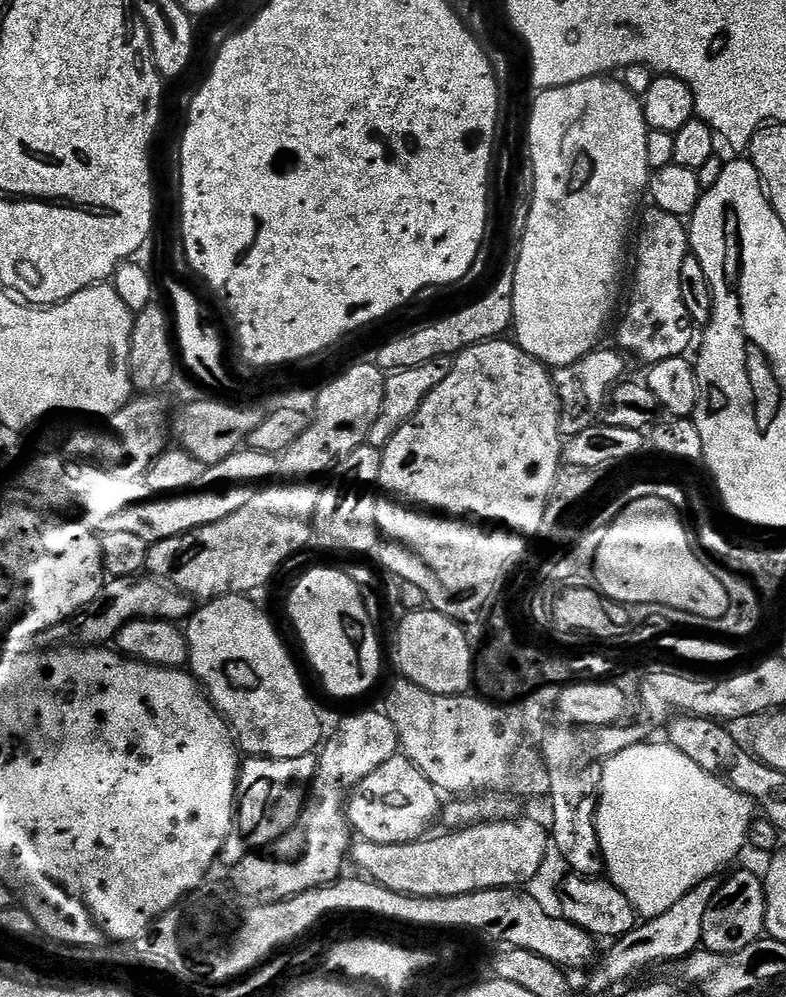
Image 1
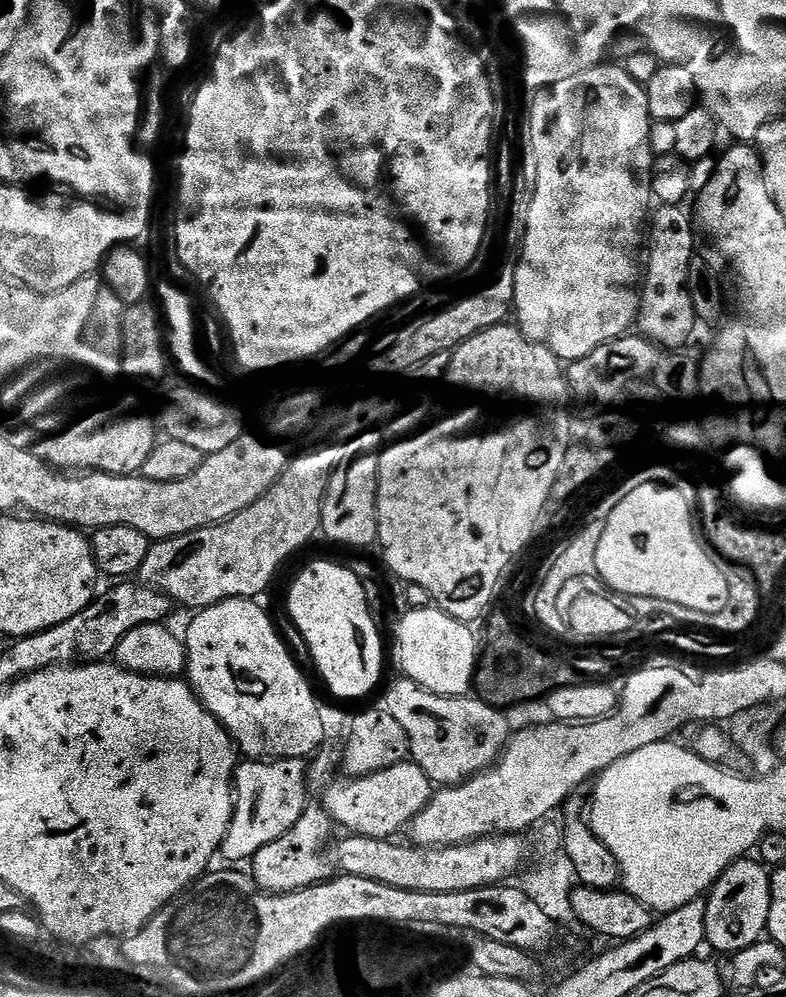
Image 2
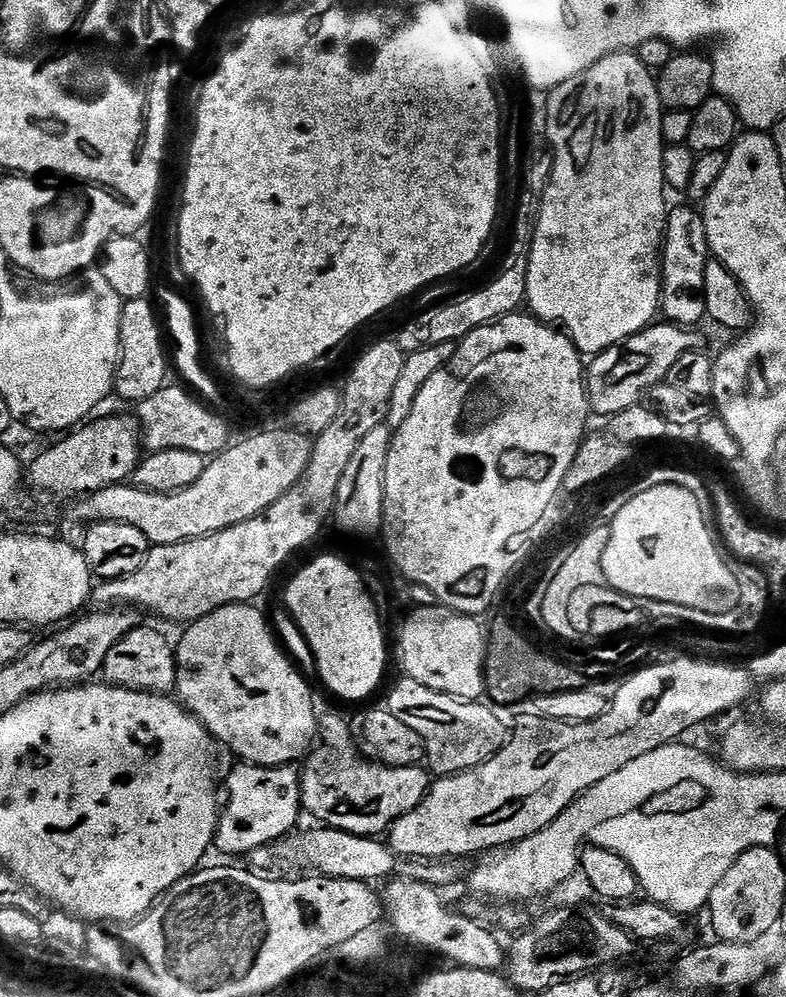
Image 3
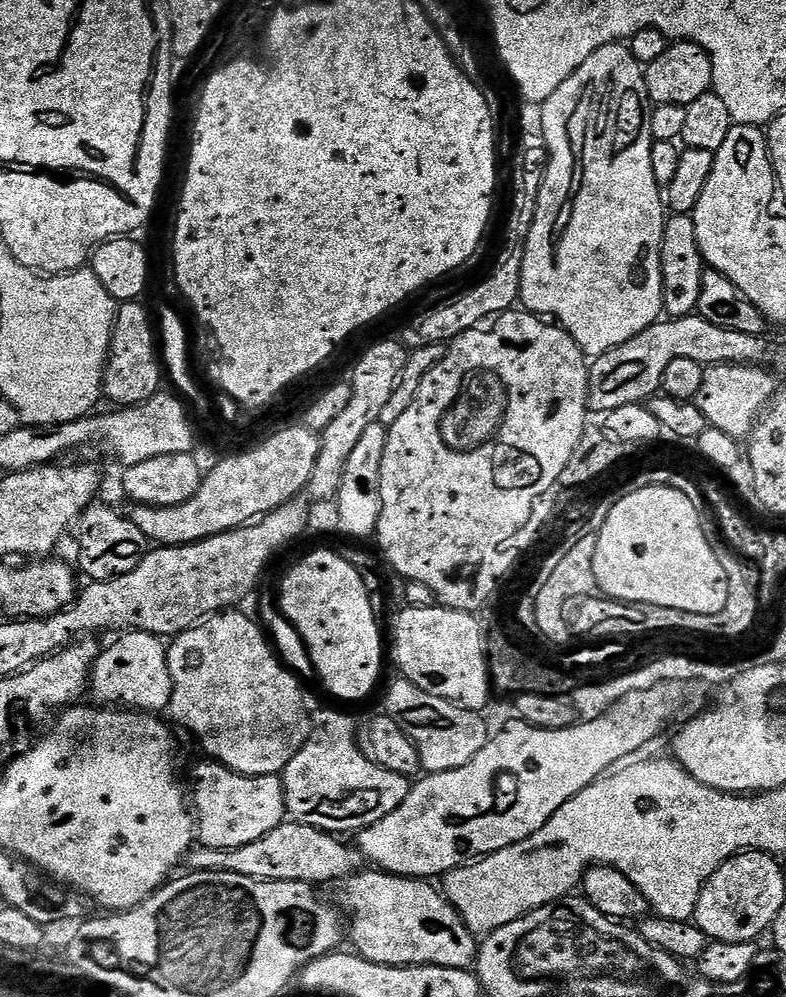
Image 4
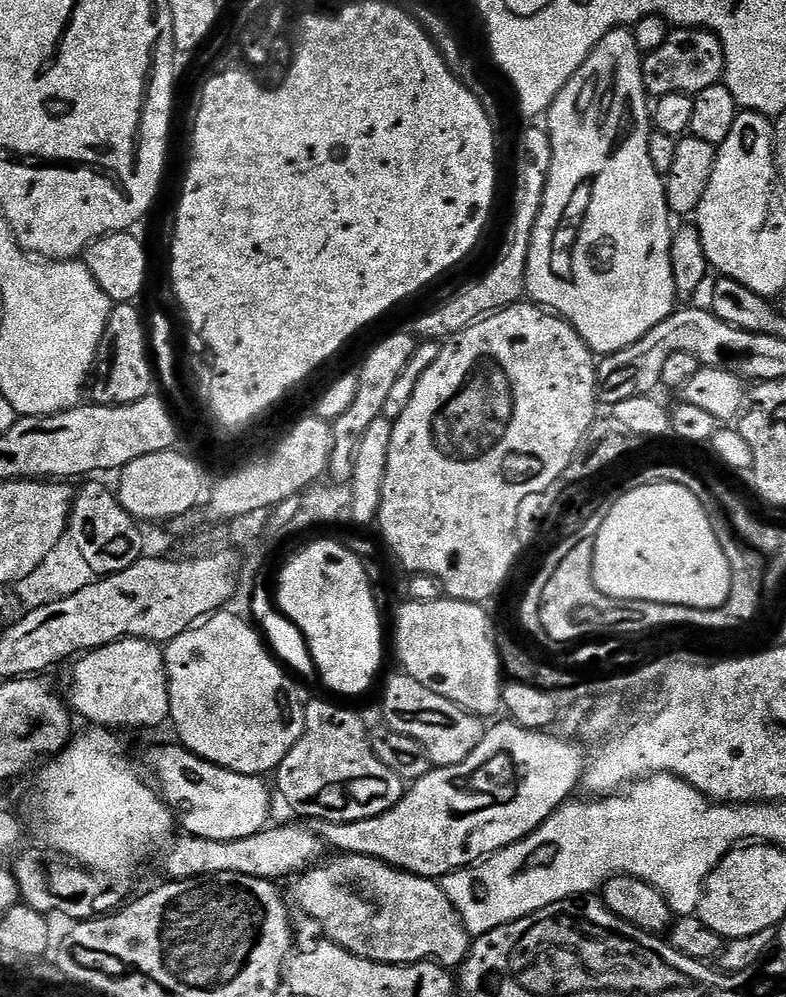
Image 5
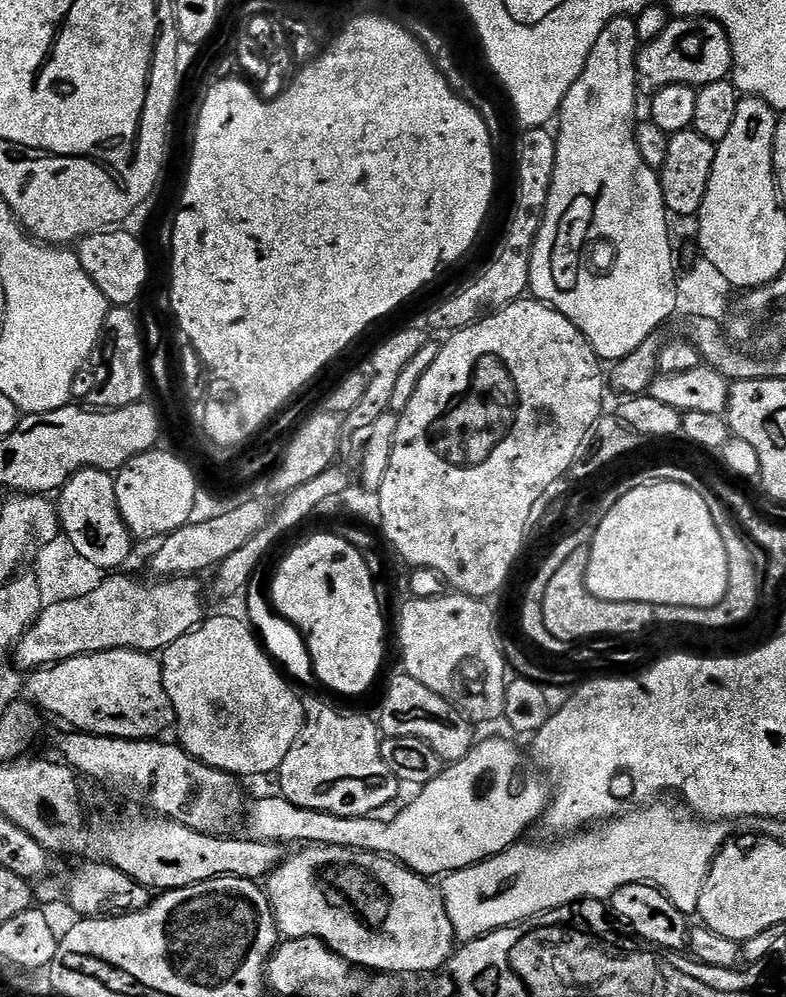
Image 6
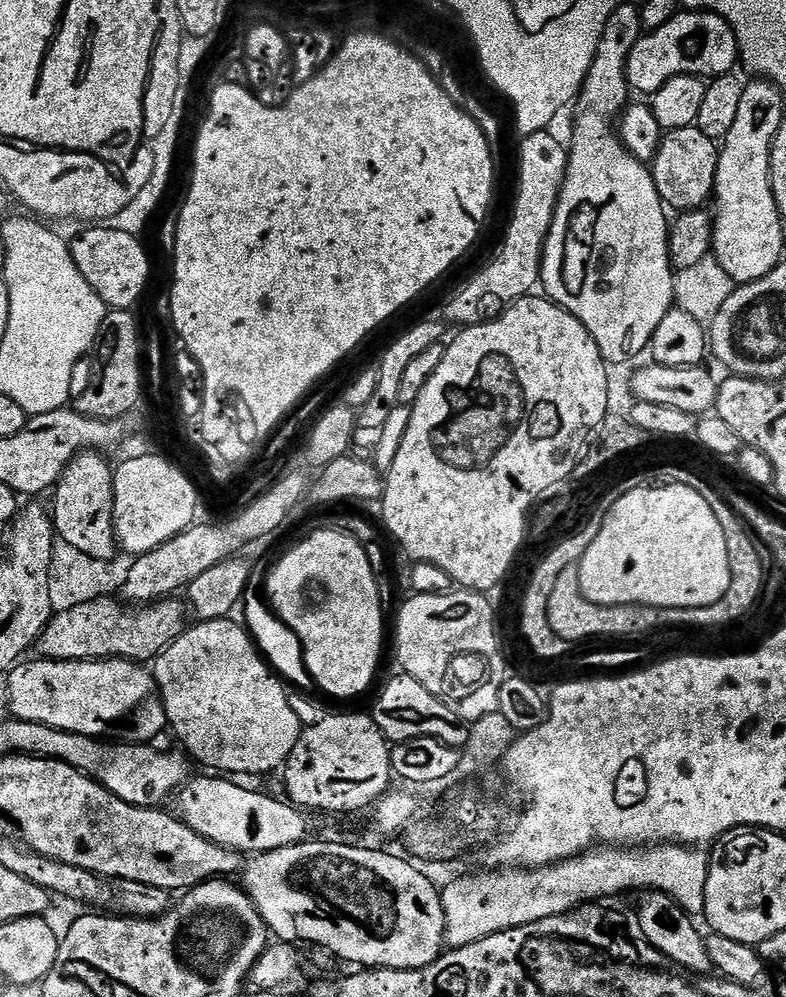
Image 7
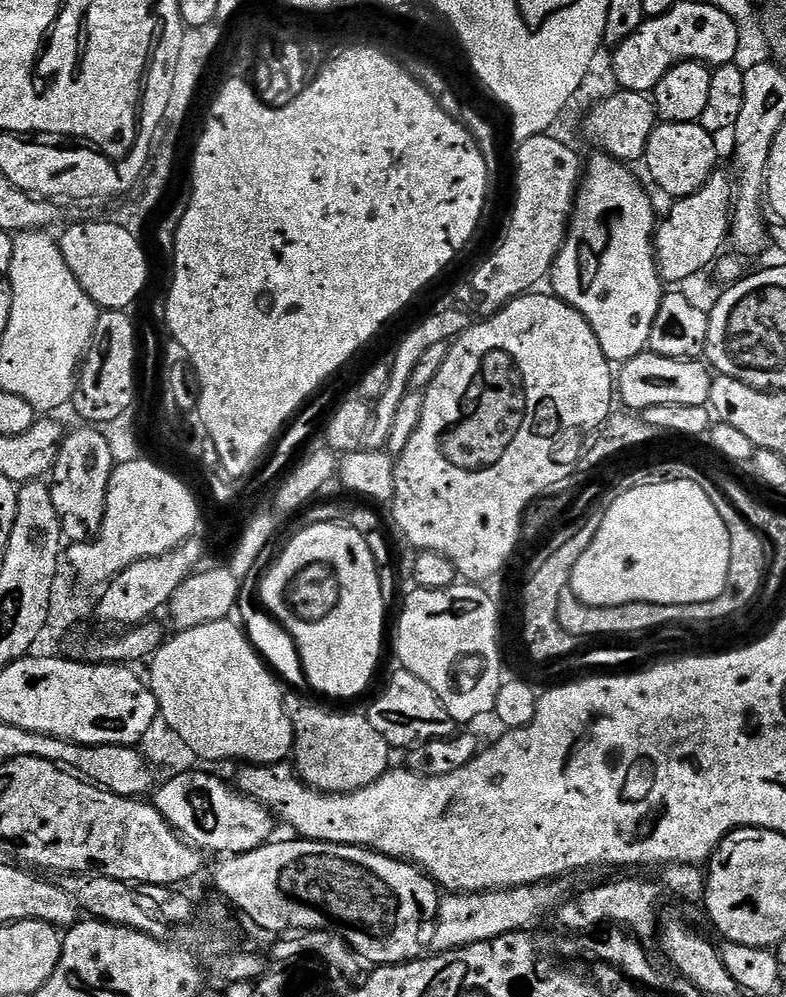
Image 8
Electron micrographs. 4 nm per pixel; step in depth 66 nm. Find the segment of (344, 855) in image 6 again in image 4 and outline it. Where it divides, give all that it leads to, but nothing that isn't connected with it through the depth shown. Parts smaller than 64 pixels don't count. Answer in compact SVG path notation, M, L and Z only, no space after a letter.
M361 870L355 872L352 876L344 877L340 888L340 900L338 899L339 907L342 909L343 915L346 917L347 927L350 929L350 936L352 932L351 947L355 949L359 955L363 956L365 960L370 962L378 962L379 964L394 964L397 966L411 966L414 964L437 964L443 968L468 968L476 959L478 951L477 937L473 936L471 930L464 925L464 920L460 917L459 912L453 908L452 904L448 901L447 896L443 891L431 888L431 883L425 882L420 878L413 878L411 876L395 876L393 872L382 872L379 870Z

